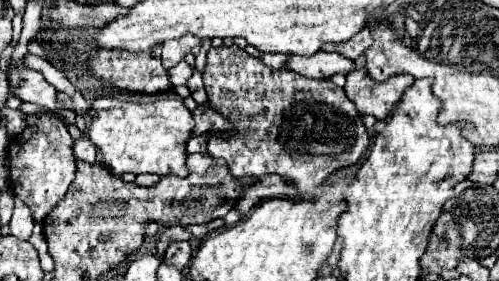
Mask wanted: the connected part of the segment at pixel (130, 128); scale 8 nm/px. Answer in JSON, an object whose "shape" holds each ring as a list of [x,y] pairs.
{"shape":[[[104,94],[92,102],[98,118],[92,118],[86,136],[102,150],[102,162],[116,174],[156,174],[156,176],[188,176],[186,144],[194,134],[194,118],[180,98],[160,96],[156,102],[128,102]]]}

